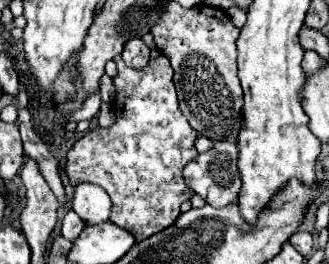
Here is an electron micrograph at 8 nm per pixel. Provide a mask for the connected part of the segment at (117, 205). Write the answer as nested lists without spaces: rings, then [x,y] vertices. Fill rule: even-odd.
[[[121,56],[115,58],[119,74],[113,78],[115,84],[115,124],[111,128],[93,128],[83,138],[79,138],[73,148],[67,154],[67,176],[73,186],[79,182],[93,182],[107,190],[113,208],[109,220],[125,230],[129,230],[137,242],[173,226],[181,214],[179,206],[181,202],[189,200],[193,192],[183,182],[183,168],[187,162],[191,162],[197,156],[195,150],[195,138],[199,136],[185,116],[181,116],[179,100],[173,84],[173,68],[167,60],[167,56],[157,56],[149,62],[149,66],[141,70],[127,68],[121,60]]]

